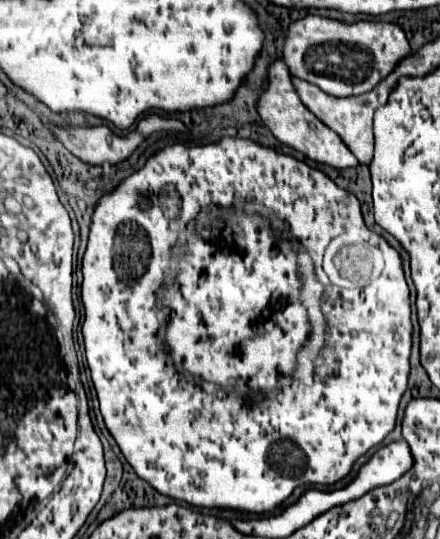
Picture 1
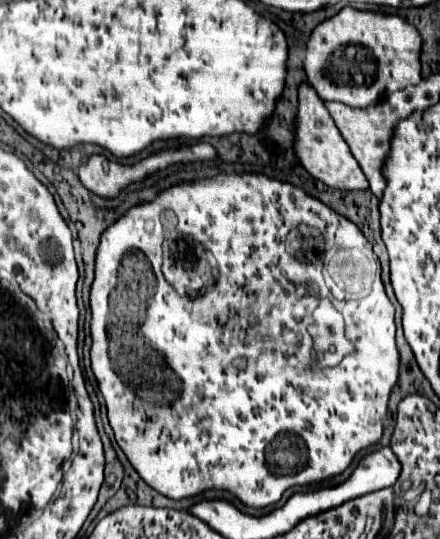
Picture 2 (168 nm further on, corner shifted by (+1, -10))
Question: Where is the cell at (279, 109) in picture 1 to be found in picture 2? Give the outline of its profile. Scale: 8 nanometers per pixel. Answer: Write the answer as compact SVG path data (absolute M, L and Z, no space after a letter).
M309 83L299 85L299 115L295 119L295 127L297 127L295 153L311 177L323 181L325 185L329 185L333 189L343 189L343 191L369 189L367 177L361 171L357 159L353 157L349 145L345 143L343 135L339 133L333 117L325 109L325 101L317 95L317 91L313 87L309 87Z

